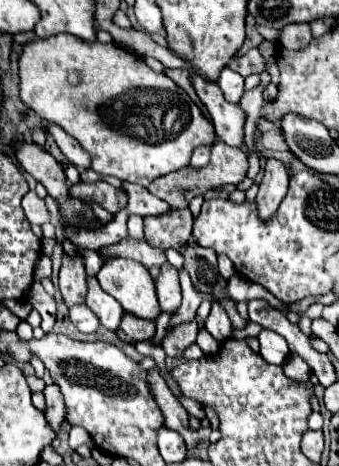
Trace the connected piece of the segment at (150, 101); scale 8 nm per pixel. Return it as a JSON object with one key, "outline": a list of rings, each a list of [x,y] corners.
{"outline":[[[57,34],[57,36],[45,38],[45,40],[43,38],[37,38],[37,40],[29,42],[29,44],[25,44],[23,54],[19,56],[19,78],[21,78],[21,100],[31,110],[35,110],[41,118],[45,118],[47,122],[53,122],[53,124],[61,126],[67,134],[71,134],[81,144],[81,148],[91,156],[91,170],[95,170],[101,176],[115,176],[121,182],[135,182],[135,184],[141,184],[141,186],[147,188],[155,178],[161,178],[161,176],[165,176],[169,172],[175,172],[175,170],[187,166],[189,160],[191,160],[193,150],[199,144],[213,144],[215,142],[213,124],[205,120],[205,116],[191,102],[191,98],[185,94],[185,90],[181,90],[169,76],[151,70],[141,58],[137,58],[135,54],[127,52],[125,48],[121,48],[121,46],[117,46],[113,42],[111,44],[85,42],[85,40],[77,40],[77,36],[71,36],[71,34]]]}

